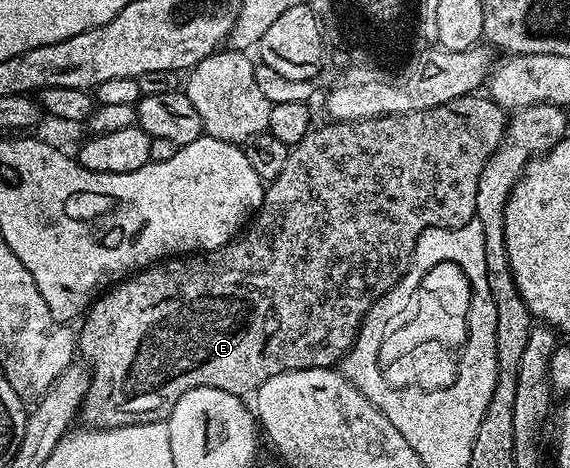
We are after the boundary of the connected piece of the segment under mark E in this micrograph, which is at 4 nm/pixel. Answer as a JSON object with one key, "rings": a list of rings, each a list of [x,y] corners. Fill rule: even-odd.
{"rings":[[[470,95],[451,99],[451,103],[443,103],[427,111],[396,113],[362,121],[333,121],[328,124],[321,125],[318,129],[317,126],[310,128],[306,136],[290,148],[287,164],[275,180],[268,182],[261,208],[244,232],[218,249],[206,249],[192,255],[178,255],[158,261],[106,288],[89,306],[80,322],[81,333],[79,329],[79,353],[86,357],[84,360],[91,370],[87,395],[79,414],[81,421],[93,425],[94,430],[165,421],[171,415],[175,403],[179,403],[179,399],[183,399],[183,395],[195,387],[215,387],[245,399],[255,394],[267,379],[280,372],[301,368],[334,368],[353,348],[357,332],[361,330],[363,319],[371,307],[380,297],[387,295],[387,291],[391,291],[391,287],[395,287],[409,270],[419,235],[428,229],[463,227],[476,218],[475,191],[479,187],[479,175],[483,175],[487,159],[505,139],[507,113],[488,95]]]}

